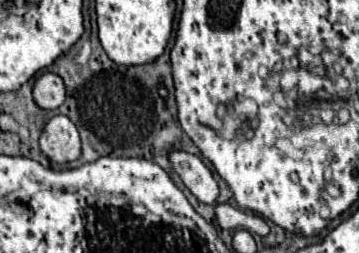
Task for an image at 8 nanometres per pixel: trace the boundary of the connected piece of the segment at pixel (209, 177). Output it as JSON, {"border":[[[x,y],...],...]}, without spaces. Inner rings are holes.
{"border":[[[169,151],[169,161],[173,165],[173,171],[181,177],[183,185],[203,203],[215,205],[215,199],[219,195],[219,187],[213,179],[213,173],[205,167],[205,163],[185,151]]]}

